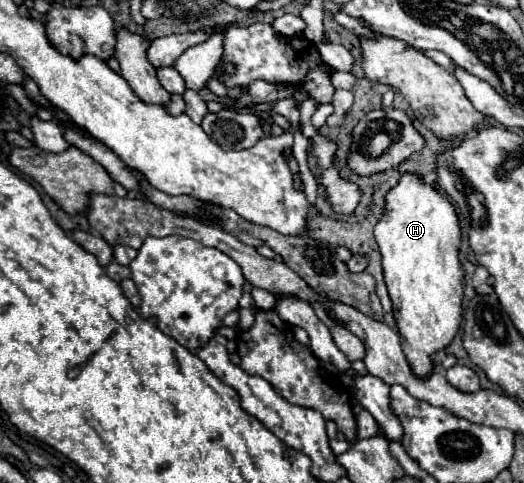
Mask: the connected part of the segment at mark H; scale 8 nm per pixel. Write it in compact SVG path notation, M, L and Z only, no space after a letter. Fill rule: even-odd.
M404 172L394 188L384 196L384 214L374 226L374 238L382 254L382 268L392 298L394 318L404 338L404 352L416 376L426 376L434 368L434 352L446 348L462 320L462 296L464 296L464 268L458 258L462 240L460 218L454 204L434 184L426 182L414 172Z

